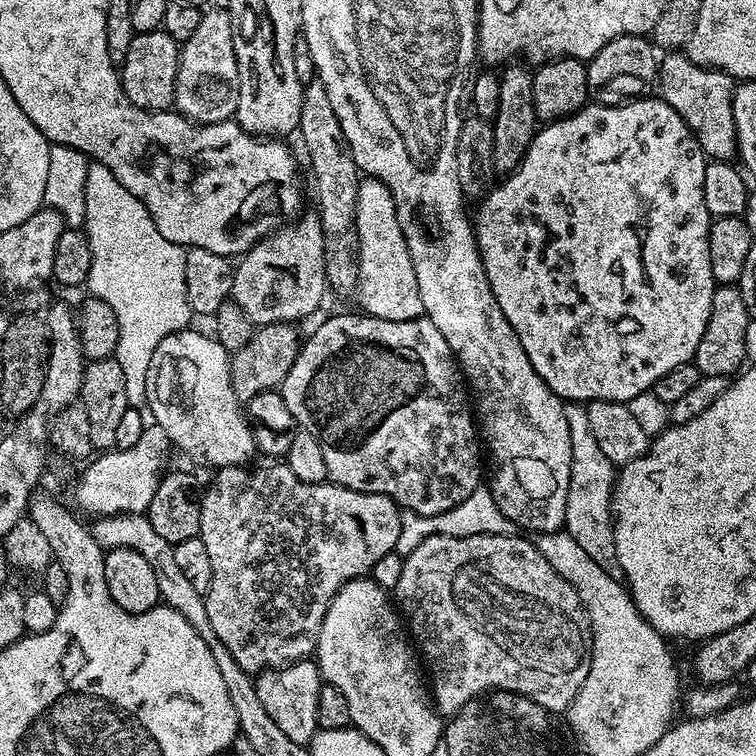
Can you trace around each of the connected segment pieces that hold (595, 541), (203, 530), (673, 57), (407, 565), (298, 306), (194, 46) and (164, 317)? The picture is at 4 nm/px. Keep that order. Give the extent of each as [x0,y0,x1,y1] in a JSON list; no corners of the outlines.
[[565,403,616,566],[200,466,402,674],[658,50,737,161],[394,535,592,717],[231,211,328,325],[174,8,240,124],[83,163,192,409]]

